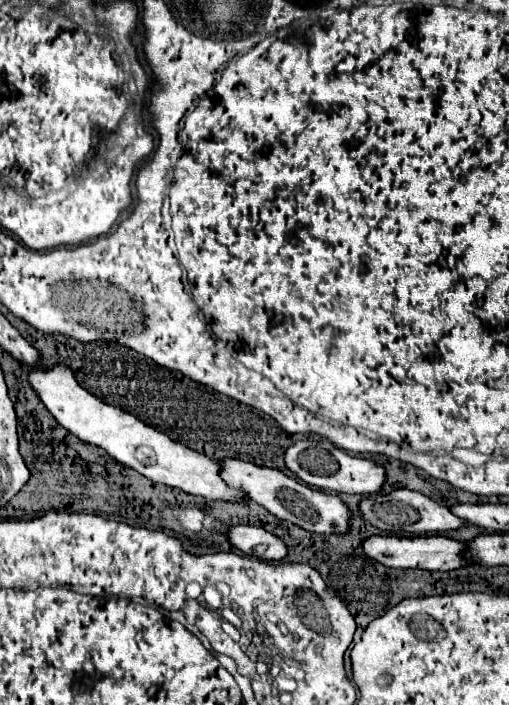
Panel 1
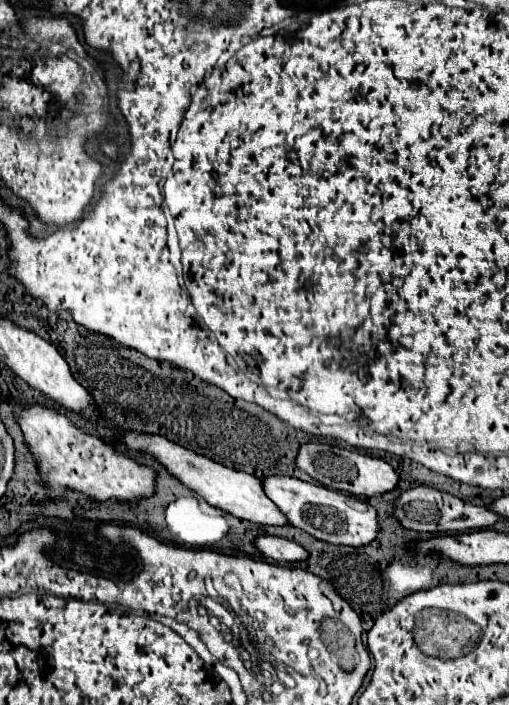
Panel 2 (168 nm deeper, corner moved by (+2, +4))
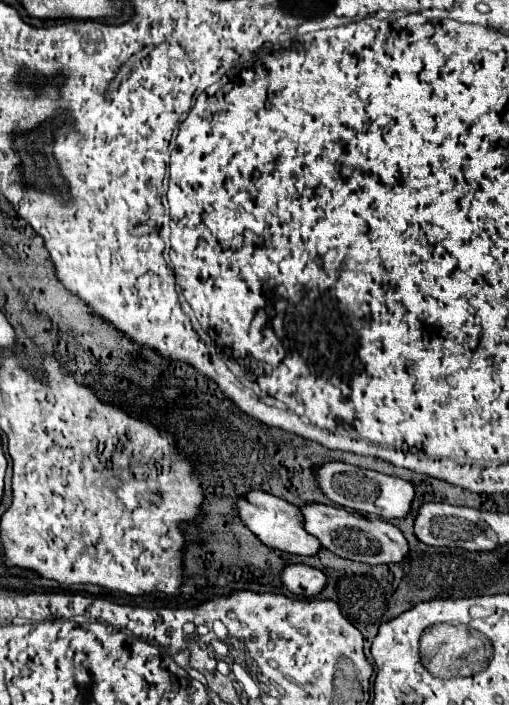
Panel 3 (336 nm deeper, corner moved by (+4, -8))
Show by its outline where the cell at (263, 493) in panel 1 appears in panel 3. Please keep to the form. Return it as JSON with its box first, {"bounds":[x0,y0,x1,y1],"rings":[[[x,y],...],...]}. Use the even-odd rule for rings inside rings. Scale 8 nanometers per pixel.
{"bounds":[301,504,409,566],"rings":[[[309,504],[303,506],[301,512],[305,516],[305,530],[313,534],[323,548],[331,550],[341,558],[375,566],[375,564],[397,564],[409,554],[409,544],[403,532],[397,526],[389,524],[387,520],[367,518],[359,512],[327,504]]]}

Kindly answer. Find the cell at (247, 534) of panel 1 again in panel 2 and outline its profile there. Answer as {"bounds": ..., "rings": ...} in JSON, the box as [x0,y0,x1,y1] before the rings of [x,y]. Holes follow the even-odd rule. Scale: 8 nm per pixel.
{"bounds":[253,534,309,562],"rings":[[[261,534],[255,538],[253,546],[267,558],[273,558],[275,562],[297,562],[305,560],[309,554],[305,548],[301,548],[297,542],[281,538],[281,536],[269,536]]]}

